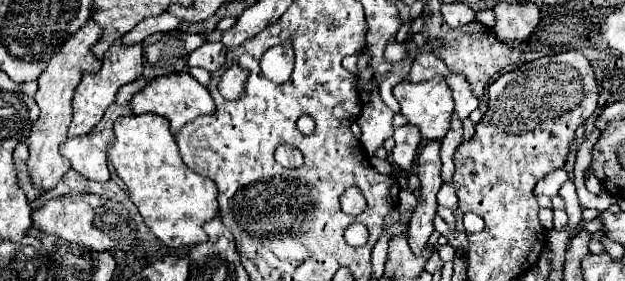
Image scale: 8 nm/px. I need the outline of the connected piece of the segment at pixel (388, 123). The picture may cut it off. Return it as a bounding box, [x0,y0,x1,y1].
[356,87,394,155]

